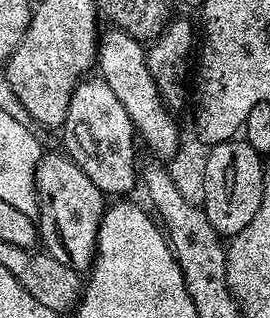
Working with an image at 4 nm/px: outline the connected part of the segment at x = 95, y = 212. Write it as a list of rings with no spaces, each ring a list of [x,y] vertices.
[[[44,153],[36,168],[39,242],[45,253],[53,256],[53,260],[61,260],[61,264],[87,272],[95,261],[95,245],[103,219],[105,195],[99,191],[97,184],[93,184],[93,180],[89,180],[89,176],[85,176],[85,172],[81,172],[73,159],[68,158],[66,153],[58,153]]]

